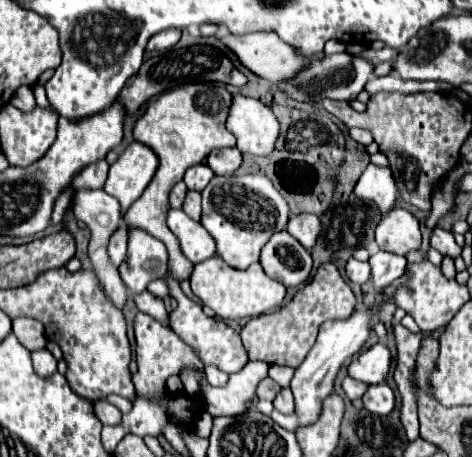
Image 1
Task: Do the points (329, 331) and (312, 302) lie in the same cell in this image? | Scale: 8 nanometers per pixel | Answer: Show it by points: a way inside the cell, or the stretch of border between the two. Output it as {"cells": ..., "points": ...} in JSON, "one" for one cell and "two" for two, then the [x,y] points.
{"cells":"two","points":[[295,369],[300,366],[308,352],[312,349],[312,346],[316,343],[320,326],[324,322],[348,319],[358,307]]}

